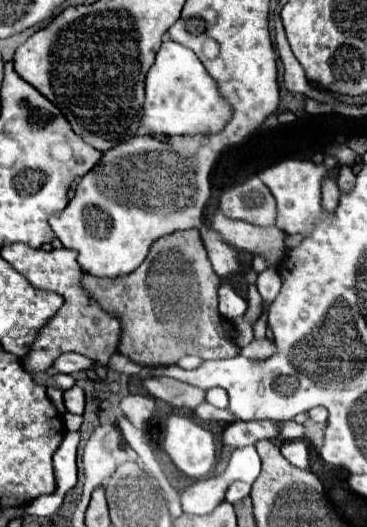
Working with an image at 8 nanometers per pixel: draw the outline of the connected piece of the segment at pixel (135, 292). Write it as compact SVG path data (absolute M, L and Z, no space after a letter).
M196 228L158 238L146 260L124 278L82 276L82 288L102 310L116 316L122 326L118 352L148 368L176 364L182 356L196 354L204 360L238 356L232 326L218 314L220 278L210 266Z

